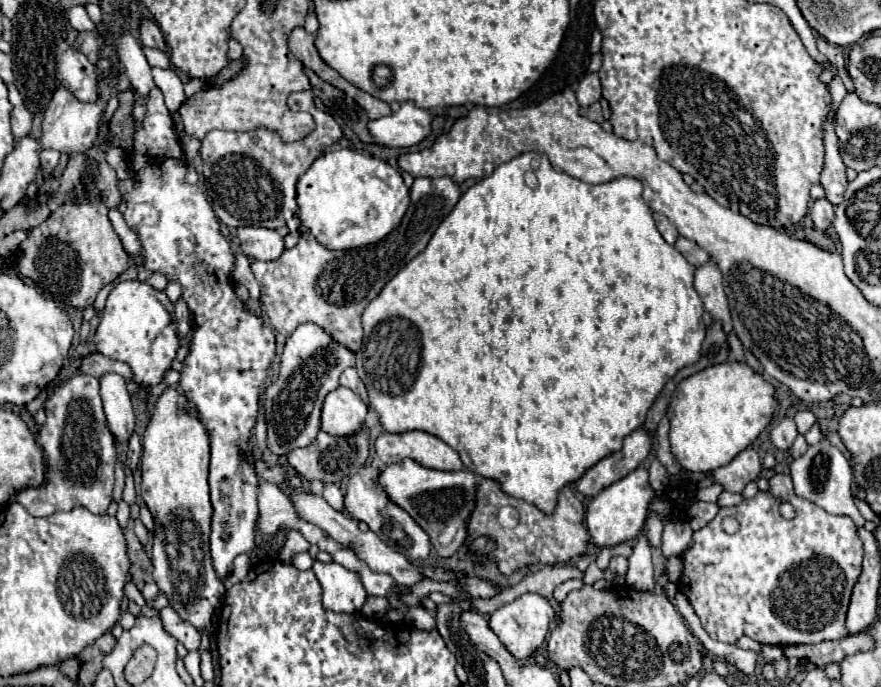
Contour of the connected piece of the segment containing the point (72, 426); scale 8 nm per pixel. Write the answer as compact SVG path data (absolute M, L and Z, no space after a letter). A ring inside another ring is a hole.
M78 373L74 377L70 377L48 401L46 401L46 423L42 425L40 433L38 433L38 445L42 445L44 449L44 455L48 457L48 463L46 463L46 481L42 487L28 487L28 489L20 489L16 493L16 501L34 517L48 517L52 513L58 513L58 511L70 511L74 507L84 507L92 513L106 513L108 505L112 503L112 487L114 487L114 463L116 463L116 441L114 441L114 435L110 433L108 425L106 425L106 415L102 411L102 401L100 401L100 395L98 395L98 379L92 377L92 375L86 375L86 373Z

